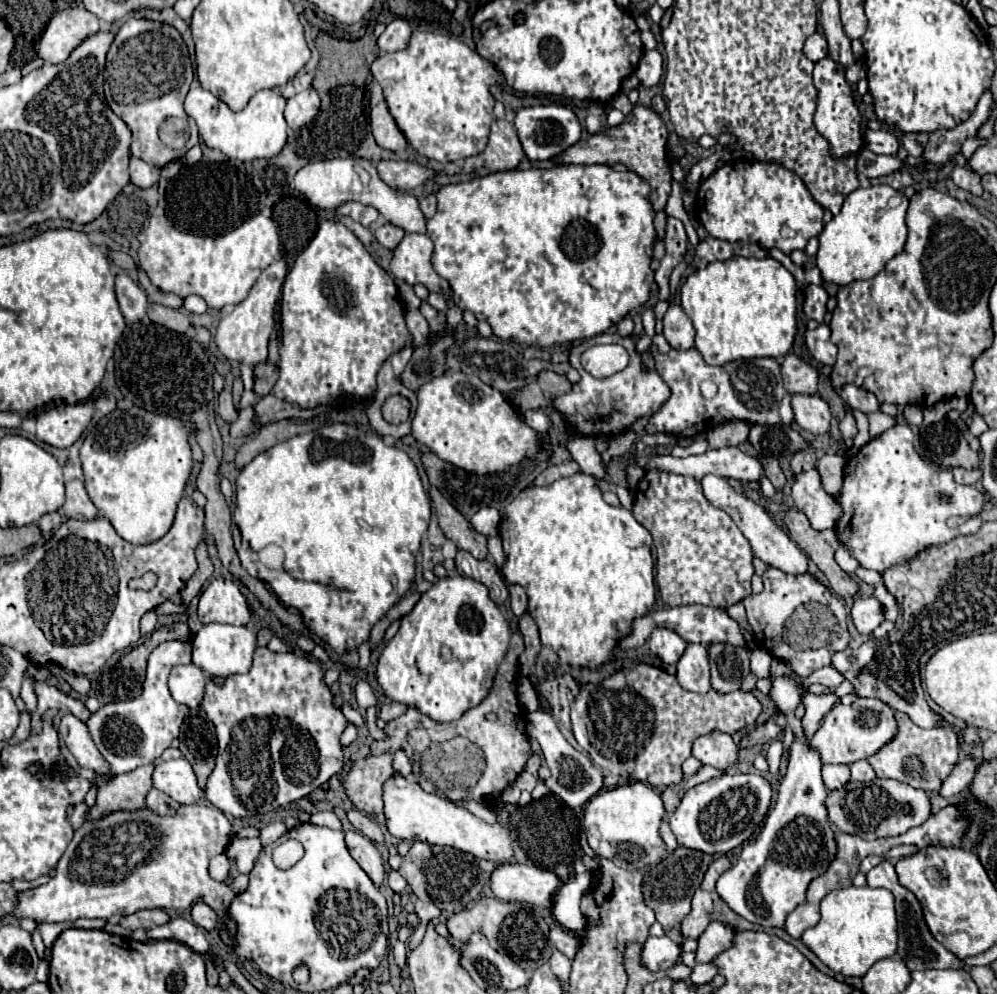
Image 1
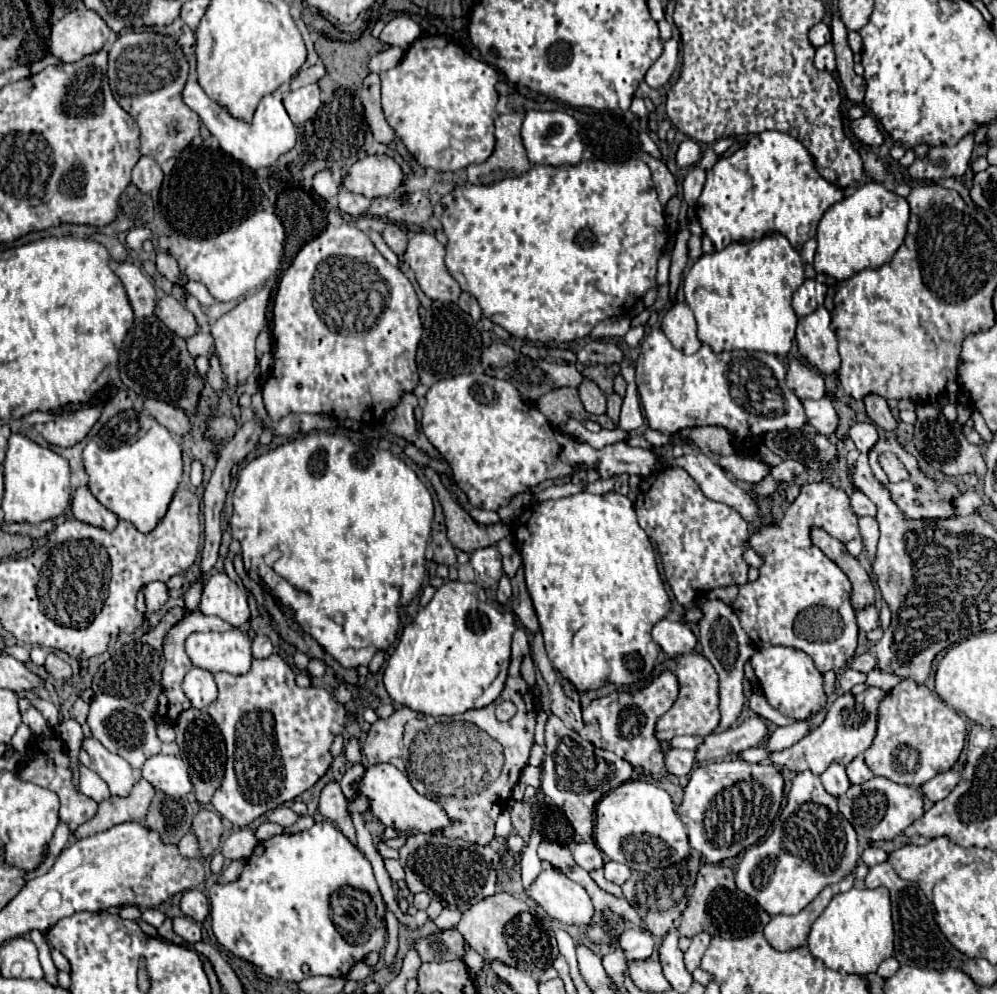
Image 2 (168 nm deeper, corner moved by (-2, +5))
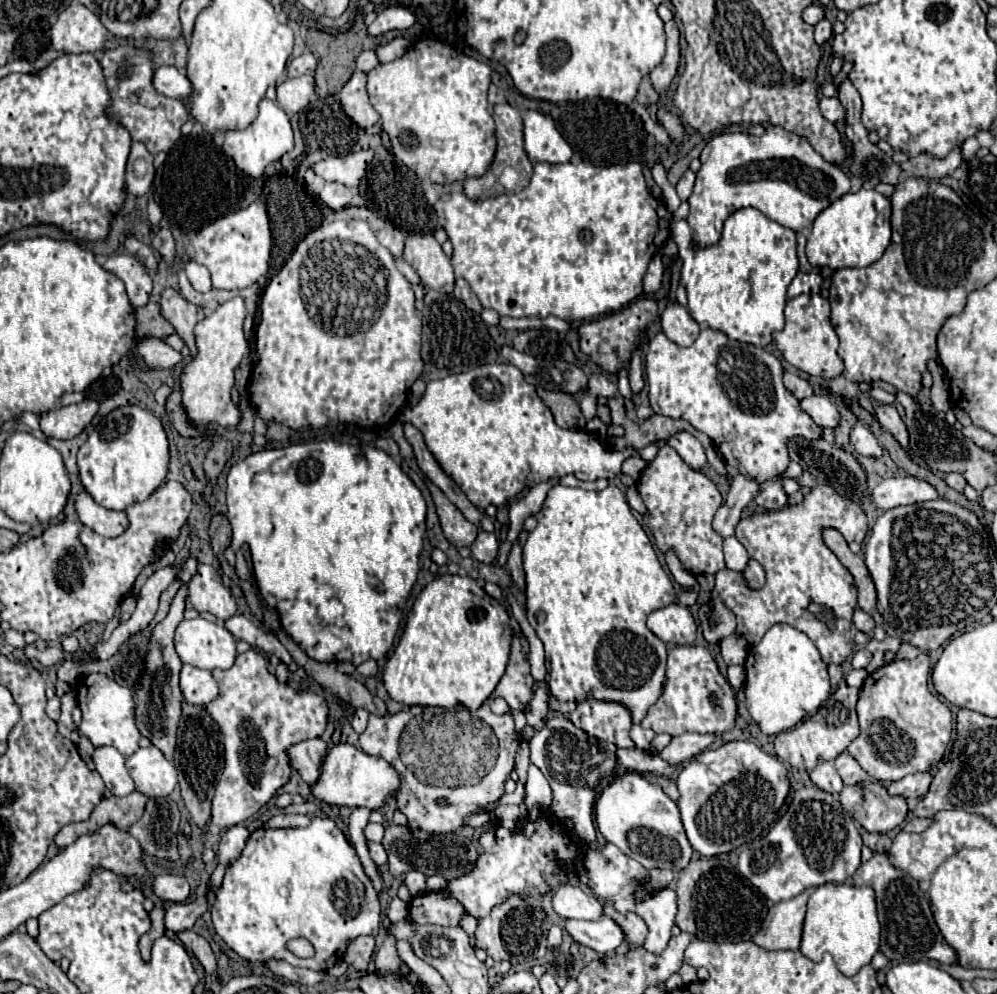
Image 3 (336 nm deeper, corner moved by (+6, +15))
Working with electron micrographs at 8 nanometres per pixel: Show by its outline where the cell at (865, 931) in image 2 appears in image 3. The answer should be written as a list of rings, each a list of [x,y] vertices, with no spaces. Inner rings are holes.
[[[846,884],[818,886],[808,898],[808,910],[804,918],[804,932],[800,952],[812,962],[820,962],[822,954],[830,952],[844,976],[854,976],[862,966],[870,964],[878,952],[880,924],[876,918],[874,890],[854,888]]]

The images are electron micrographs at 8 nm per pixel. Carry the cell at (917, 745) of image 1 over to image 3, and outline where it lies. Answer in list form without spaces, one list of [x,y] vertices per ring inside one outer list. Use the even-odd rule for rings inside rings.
[[[918,654],[914,660],[896,660],[868,674],[860,688],[858,718],[860,736],[848,744],[848,754],[876,782],[896,782],[908,774],[926,772],[938,764],[952,738],[950,708],[928,690],[930,656]]]

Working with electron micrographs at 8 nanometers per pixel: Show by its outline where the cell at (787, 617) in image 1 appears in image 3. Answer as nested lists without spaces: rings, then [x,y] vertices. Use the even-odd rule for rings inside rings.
[[[820,484],[816,488],[812,488],[812,492],[796,506],[786,506],[774,512],[764,512],[764,514],[756,514],[752,518],[744,518],[738,522],[736,526],[736,538],[744,544],[744,548],[748,550],[748,554],[752,558],[756,558],[764,570],[766,570],[766,584],[760,590],[750,590],[744,584],[742,574],[732,572],[732,570],[720,570],[716,574],[716,586],[712,590],[712,598],[722,600],[722,604],[734,612],[736,622],[738,622],[738,632],[748,640],[748,644],[758,644],[758,640],[762,640],[762,636],[766,634],[766,630],[778,622],[786,622],[796,626],[798,630],[806,632],[810,636],[810,640],[816,644],[816,648],[822,654],[822,660],[826,664],[842,664],[848,660],[848,656],[852,656],[854,652],[854,624],[852,624],[852,614],[856,608],[856,584],[852,574],[842,566],[842,562],[834,556],[832,550],[828,550],[828,546],[822,540],[822,530],[824,528],[838,528],[841,533],[850,538],[848,535],[855,535],[855,539],[859,539],[859,543],[863,542],[868,532],[868,522],[866,522],[866,514],[862,512],[860,506],[856,506],[854,502],[844,500],[842,496],[838,496],[830,486]],[[794,602],[794,608],[798,606],[800,610],[796,612],[788,612],[790,604]],[[802,612],[810,612],[814,616],[814,620],[824,622],[824,628],[816,628],[816,624],[812,624],[810,620],[802,618]]]

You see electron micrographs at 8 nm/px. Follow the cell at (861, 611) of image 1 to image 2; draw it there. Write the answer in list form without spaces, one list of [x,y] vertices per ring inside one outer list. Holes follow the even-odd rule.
[[[874,604],[858,610],[858,612],[856,612],[858,628],[864,630],[864,632],[870,632],[870,630],[878,628],[878,626],[880,626],[880,618],[878,618],[878,616],[880,616],[880,612],[878,612],[878,608],[876,608]]]

